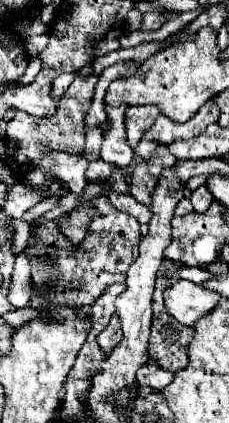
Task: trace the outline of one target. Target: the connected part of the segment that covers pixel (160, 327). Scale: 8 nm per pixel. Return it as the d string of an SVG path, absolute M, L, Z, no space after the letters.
M164 260L162 270L158 274L158 284L154 290L152 310L154 310L154 322L152 322L152 334L150 334L150 358L154 358L162 368L170 372L178 372L188 364L188 346L194 340L194 328L184 326L176 322L164 306L162 292L166 288L166 280L162 280L164 272L178 272L184 264Z

